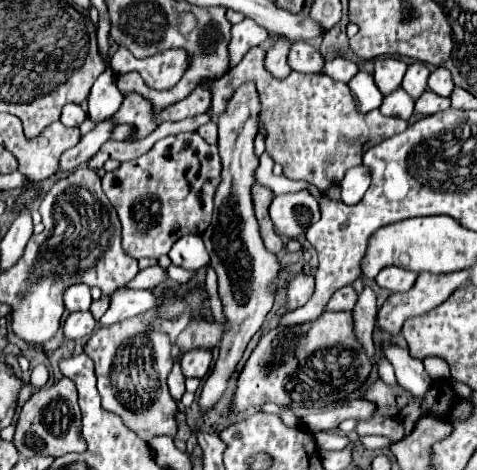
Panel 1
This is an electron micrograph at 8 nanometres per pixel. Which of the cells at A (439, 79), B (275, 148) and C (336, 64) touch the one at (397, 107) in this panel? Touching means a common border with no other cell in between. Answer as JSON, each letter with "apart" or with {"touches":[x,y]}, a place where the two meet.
{"A":"apart","B":{"touches":[392,116]},"C":"apart"}

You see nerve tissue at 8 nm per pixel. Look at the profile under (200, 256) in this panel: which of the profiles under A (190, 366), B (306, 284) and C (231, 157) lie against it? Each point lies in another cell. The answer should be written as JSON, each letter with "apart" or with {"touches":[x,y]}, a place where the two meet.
{"A":"apart","B":"apart","C":{"touches":[205,248]}}

